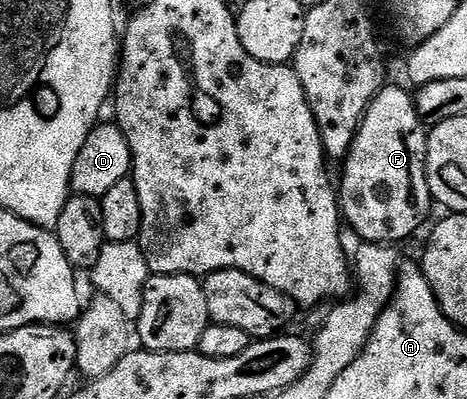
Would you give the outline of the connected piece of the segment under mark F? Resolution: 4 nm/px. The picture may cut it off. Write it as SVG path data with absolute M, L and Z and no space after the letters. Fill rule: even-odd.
M382 86L365 110L349 154L343 160L342 166L345 167L341 170L341 186L339 182L339 209L348 229L350 226L361 237L362 243L398 244L404 238L411 237L424 224L429 209L435 206L425 175L425 154L428 150L427 126L417 115L414 95L408 94L401 86Z

